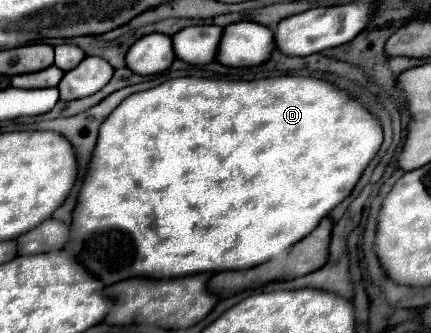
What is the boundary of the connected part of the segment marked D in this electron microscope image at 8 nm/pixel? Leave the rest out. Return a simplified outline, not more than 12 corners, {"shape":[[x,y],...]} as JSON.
{"shape":[[172,78],[100,124],[64,250],[244,270],[382,144],[326,80]]}

